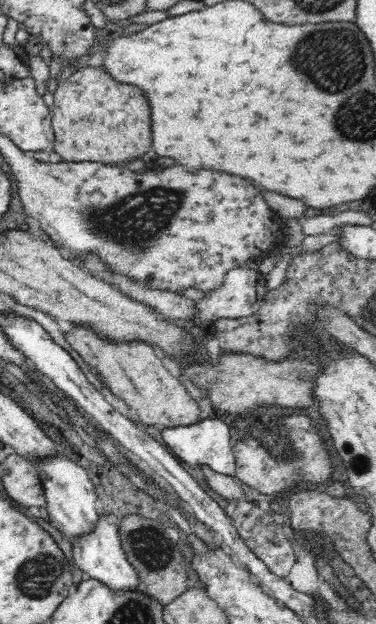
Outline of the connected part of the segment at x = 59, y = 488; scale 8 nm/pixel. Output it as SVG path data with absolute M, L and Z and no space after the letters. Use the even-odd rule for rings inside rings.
M57 453L52 457L33 460L34 466L41 477L41 484L46 498L46 509L50 522L60 524L58 530L64 534L70 542L75 537L80 537L91 532L97 523L102 510L99 505L94 484L81 465L73 459Z

